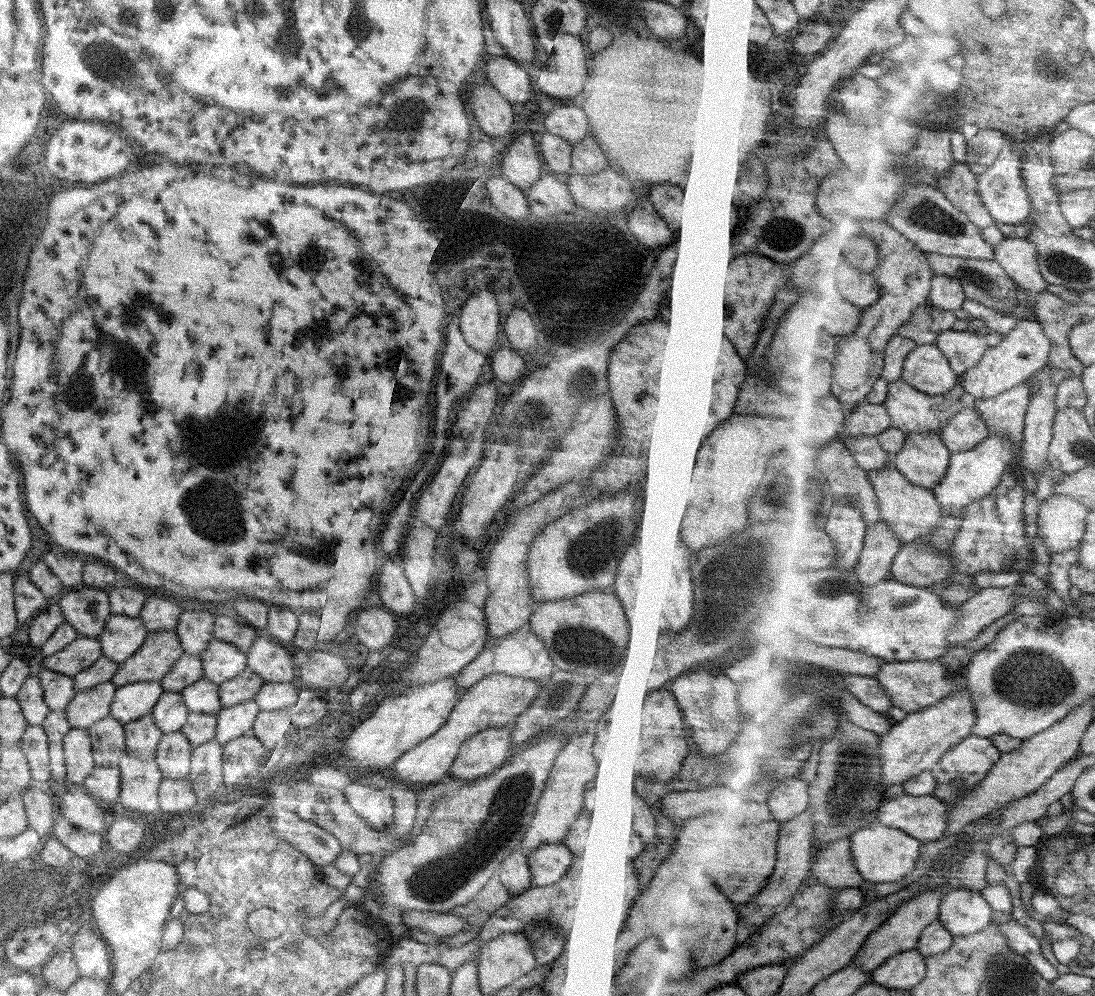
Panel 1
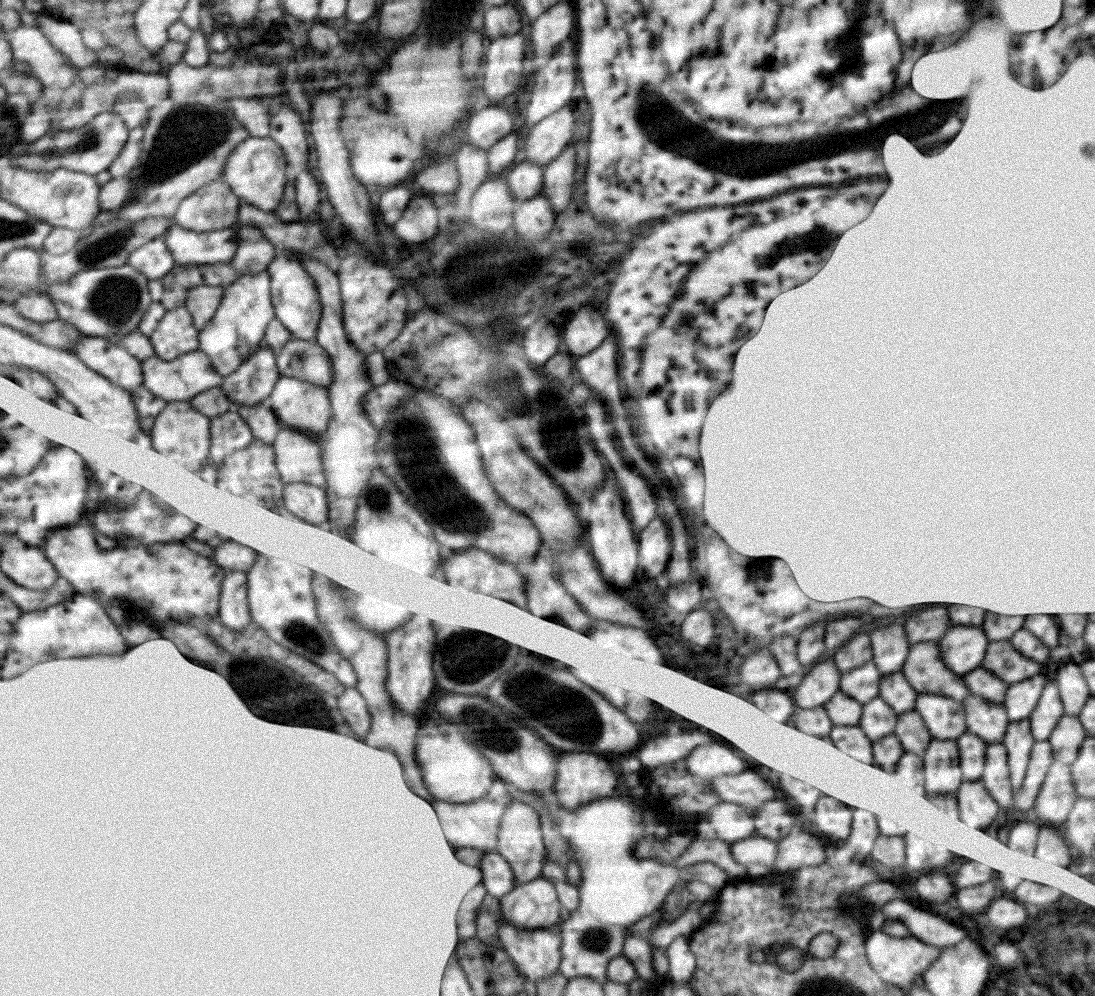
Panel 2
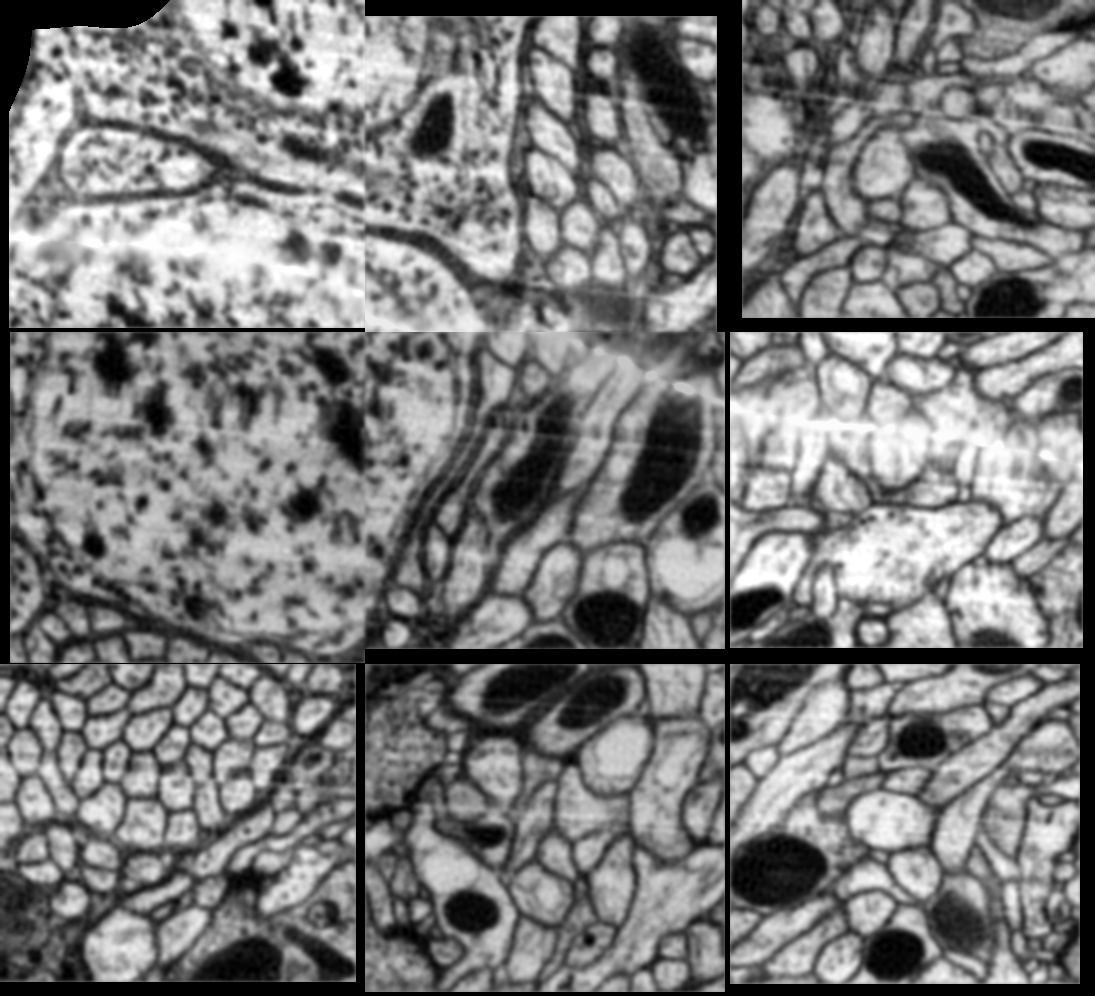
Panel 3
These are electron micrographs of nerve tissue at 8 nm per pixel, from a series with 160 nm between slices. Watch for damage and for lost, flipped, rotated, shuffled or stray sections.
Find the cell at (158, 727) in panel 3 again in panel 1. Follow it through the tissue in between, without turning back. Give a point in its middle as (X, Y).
(131, 701)

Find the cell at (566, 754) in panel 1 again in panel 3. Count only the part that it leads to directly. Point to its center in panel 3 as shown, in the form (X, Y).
(553, 852)

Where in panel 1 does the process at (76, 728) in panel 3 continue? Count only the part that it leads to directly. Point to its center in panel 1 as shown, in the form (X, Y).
(58, 690)

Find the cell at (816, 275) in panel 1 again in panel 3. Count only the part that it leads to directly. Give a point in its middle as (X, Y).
(882, 169)

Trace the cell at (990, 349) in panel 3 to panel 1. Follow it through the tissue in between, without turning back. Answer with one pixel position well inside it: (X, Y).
(965, 429)

